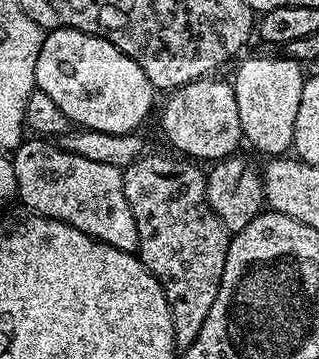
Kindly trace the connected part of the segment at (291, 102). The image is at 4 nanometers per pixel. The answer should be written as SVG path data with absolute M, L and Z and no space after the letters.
M249 60L232 81L235 102L239 106L242 137L265 158L284 157L293 147L295 114L299 114L299 98L303 94L303 68L298 61Z

